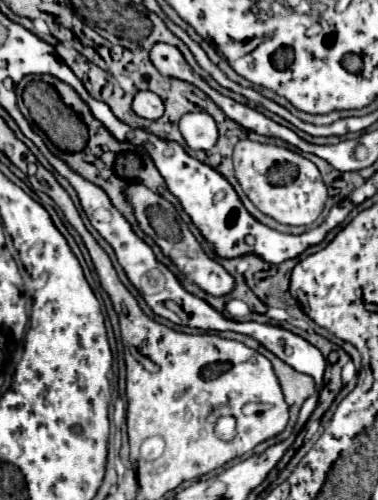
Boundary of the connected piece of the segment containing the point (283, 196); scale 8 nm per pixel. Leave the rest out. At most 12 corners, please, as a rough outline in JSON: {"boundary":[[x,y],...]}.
{"boundary":[[241,140],[233,166],[265,216],[305,226],[328,189],[317,166]]}

